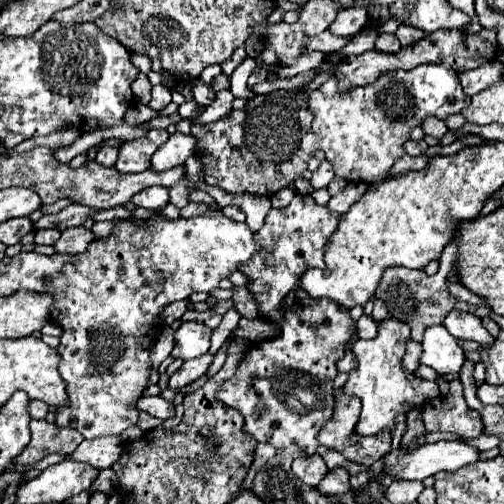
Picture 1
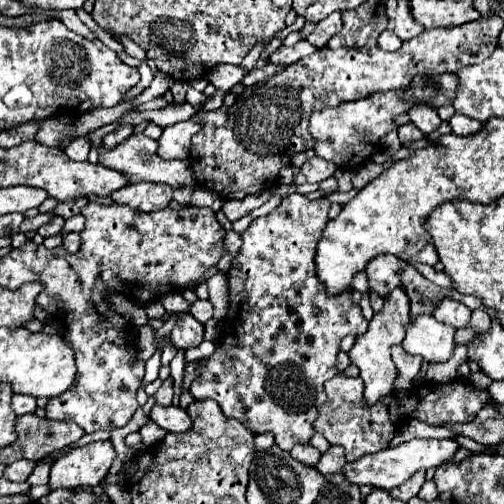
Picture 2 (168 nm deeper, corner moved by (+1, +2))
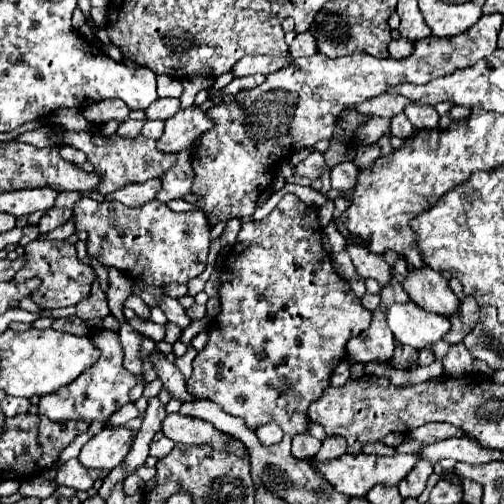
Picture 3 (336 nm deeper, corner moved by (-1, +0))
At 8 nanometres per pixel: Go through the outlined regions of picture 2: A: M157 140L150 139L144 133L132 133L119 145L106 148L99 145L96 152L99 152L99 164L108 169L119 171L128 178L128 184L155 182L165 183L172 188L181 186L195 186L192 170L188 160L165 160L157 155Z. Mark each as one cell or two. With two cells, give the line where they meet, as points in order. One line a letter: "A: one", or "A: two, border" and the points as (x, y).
A: one

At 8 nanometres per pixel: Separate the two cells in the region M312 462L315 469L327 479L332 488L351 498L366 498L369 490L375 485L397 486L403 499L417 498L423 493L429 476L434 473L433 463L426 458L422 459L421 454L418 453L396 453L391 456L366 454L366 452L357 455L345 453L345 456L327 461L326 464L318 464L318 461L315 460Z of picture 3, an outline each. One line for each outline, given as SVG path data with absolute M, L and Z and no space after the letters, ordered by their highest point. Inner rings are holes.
M364 452L357 455L345 453L345 456L327 461L326 464L318 464L318 461L315 460L312 460L312 462L315 469L327 479L327 482L336 491L351 498L366 498L369 490L375 485L384 485L385 487L399 485L400 481L415 468L415 465L418 465L419 460L422 460L422 456L418 453L396 453L391 456L382 456Z
M426 458L419 460L418 465L415 465L415 468L400 481L399 485L396 485L400 496L403 499L419 497L427 485L427 479L434 473L433 471L432 462Z

